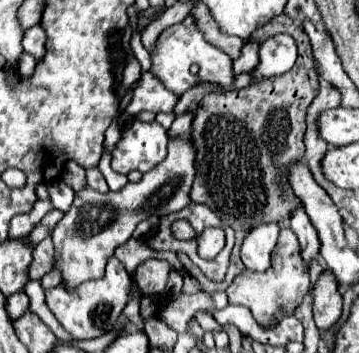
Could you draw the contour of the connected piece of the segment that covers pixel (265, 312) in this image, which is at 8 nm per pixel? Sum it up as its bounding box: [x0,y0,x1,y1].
[226,227,309,325]

